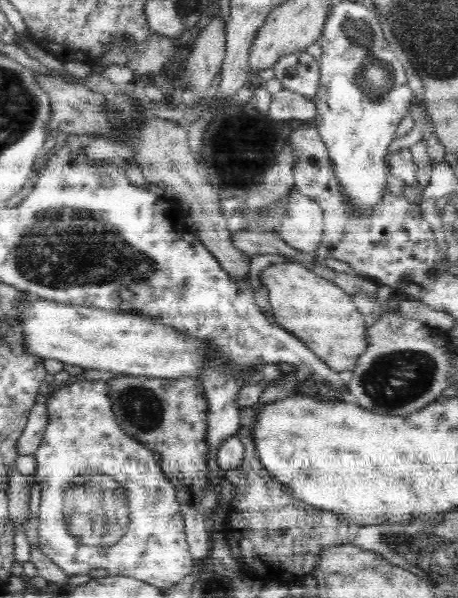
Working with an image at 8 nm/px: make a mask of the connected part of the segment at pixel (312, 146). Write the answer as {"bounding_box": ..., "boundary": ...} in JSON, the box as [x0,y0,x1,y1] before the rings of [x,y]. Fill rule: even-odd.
{"bounding_box":[288,125,339,185],"boundary":[[[315,125],[293,130],[288,143],[295,150],[293,178],[301,181],[305,173],[303,185],[339,185],[327,146]]]}

